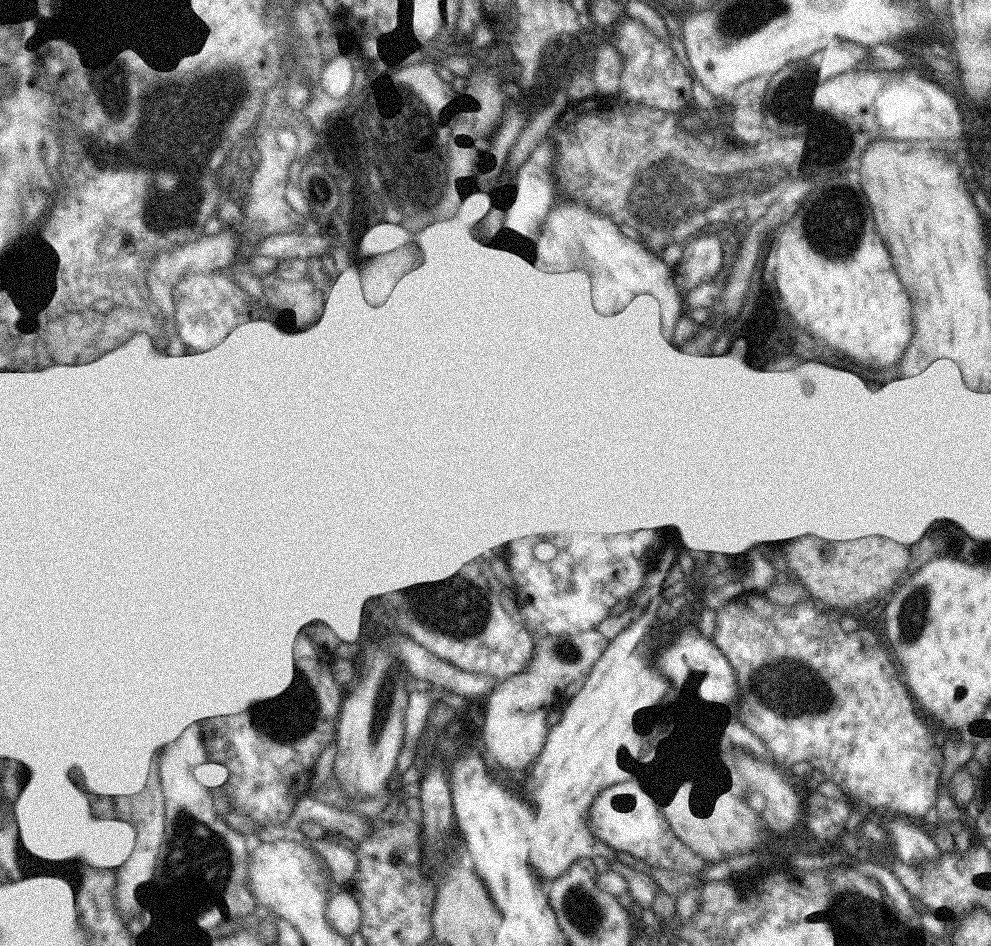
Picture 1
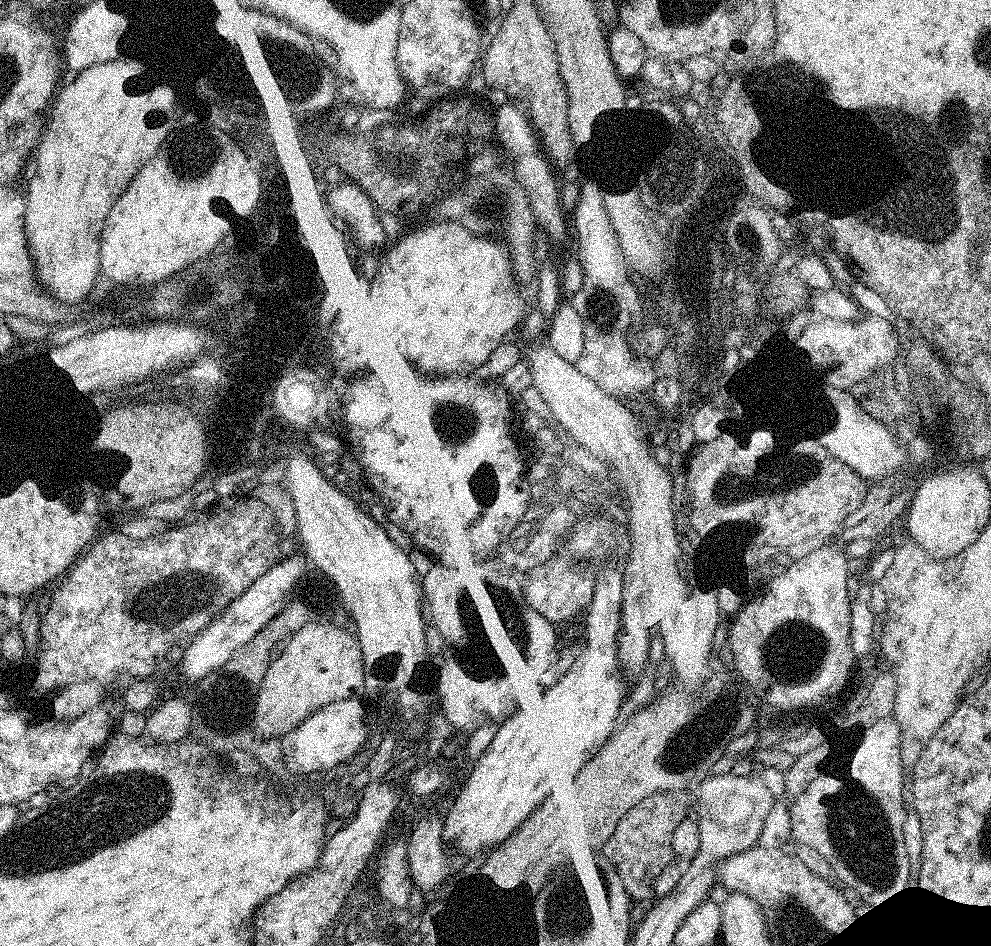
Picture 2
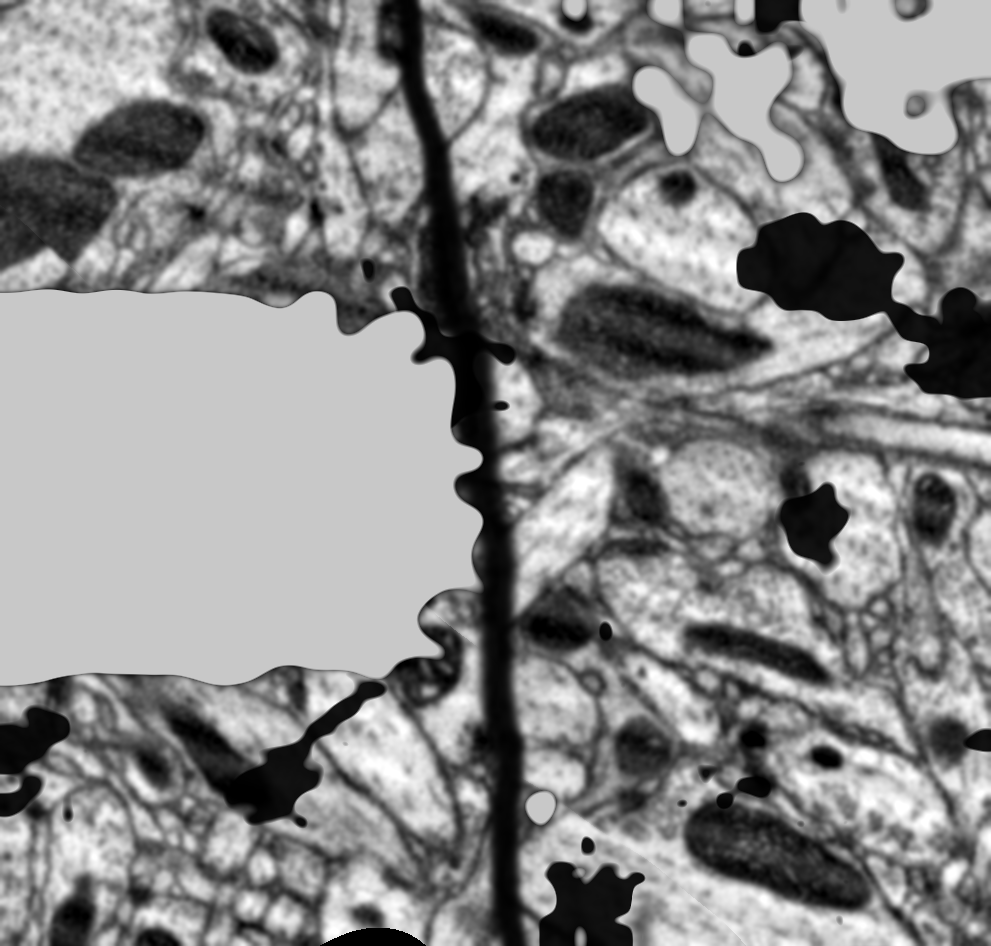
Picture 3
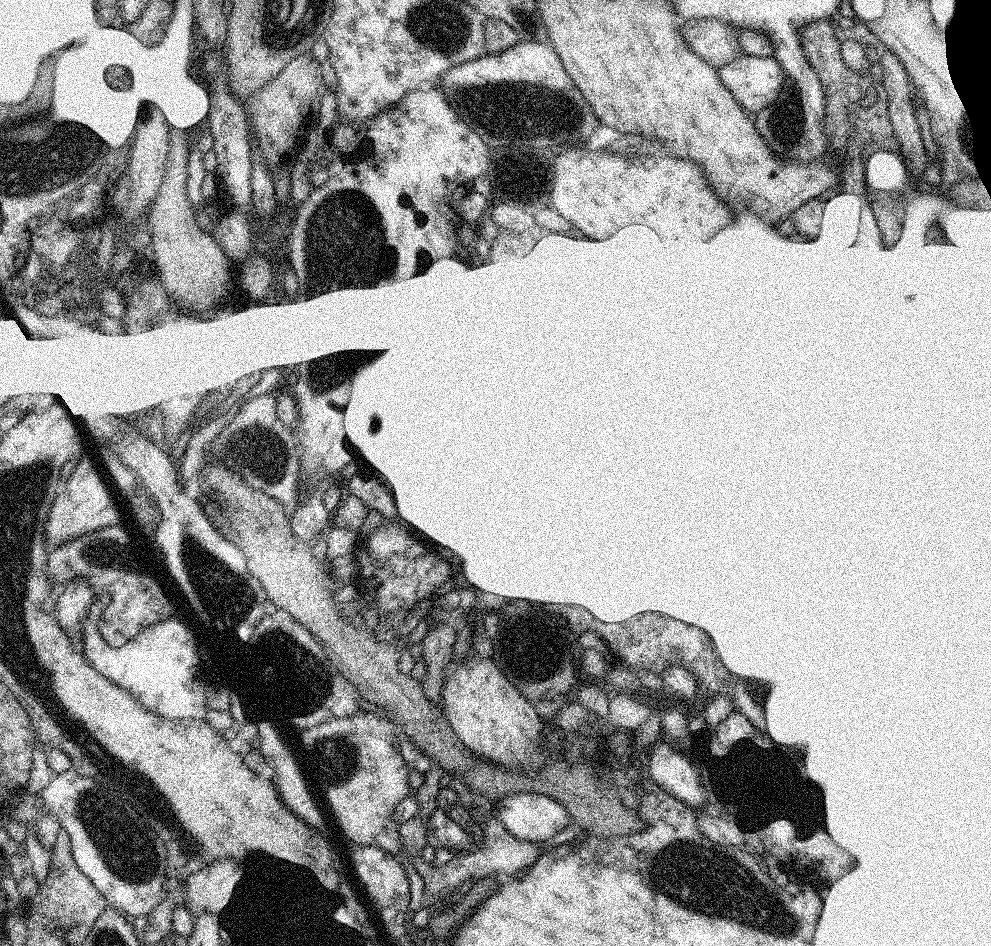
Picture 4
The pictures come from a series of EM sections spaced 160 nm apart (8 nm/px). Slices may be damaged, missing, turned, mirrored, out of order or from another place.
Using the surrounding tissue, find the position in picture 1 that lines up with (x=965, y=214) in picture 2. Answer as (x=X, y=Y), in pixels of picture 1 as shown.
(x=100, y=151)

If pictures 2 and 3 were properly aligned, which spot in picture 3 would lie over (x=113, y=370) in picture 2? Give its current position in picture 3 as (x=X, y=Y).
(x=748, y=410)

